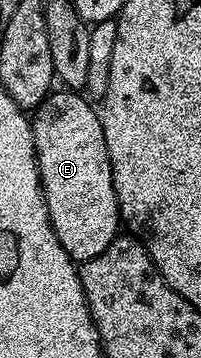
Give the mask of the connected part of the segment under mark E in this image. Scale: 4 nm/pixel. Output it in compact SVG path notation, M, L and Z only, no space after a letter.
M76 91L61 92L49 93L35 110L31 118L32 134L34 135L40 182L44 188L44 198L50 215L50 223L54 227L54 235L58 235L58 243L66 247L73 261L83 263L102 255L102 251L110 247L112 240L121 232L122 222L100 114L87 96Z

